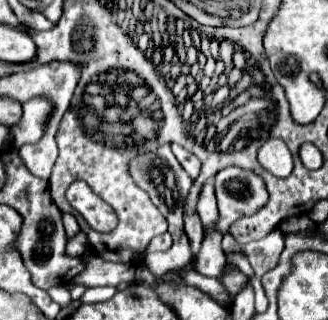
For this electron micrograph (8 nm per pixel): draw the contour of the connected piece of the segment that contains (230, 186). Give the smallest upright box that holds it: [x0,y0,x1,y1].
[215,166,267,234]

